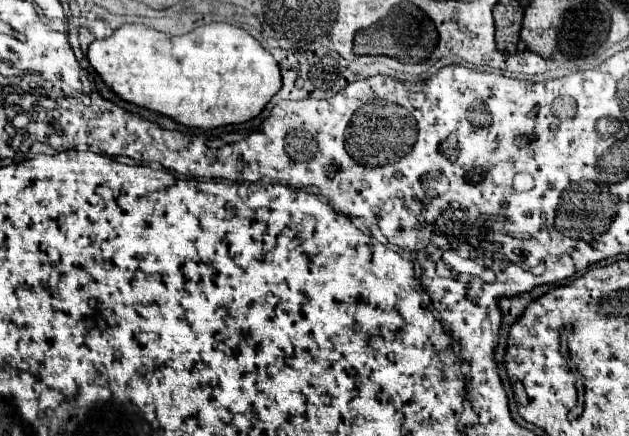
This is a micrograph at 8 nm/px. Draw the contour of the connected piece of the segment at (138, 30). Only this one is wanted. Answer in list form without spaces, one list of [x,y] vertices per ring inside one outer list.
[[[228,23],[202,25],[180,37],[170,37],[144,25],[124,25],[108,39],[96,39],[88,49],[88,61],[102,77],[106,87],[122,101],[166,115],[172,121],[194,129],[214,129],[246,123],[258,117],[282,87],[280,69],[274,57],[250,33]]]

